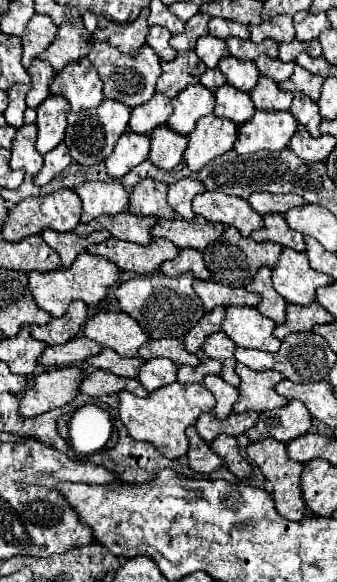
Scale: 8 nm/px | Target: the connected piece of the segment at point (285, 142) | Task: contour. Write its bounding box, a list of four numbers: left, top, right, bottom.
[233,112,297,154]

